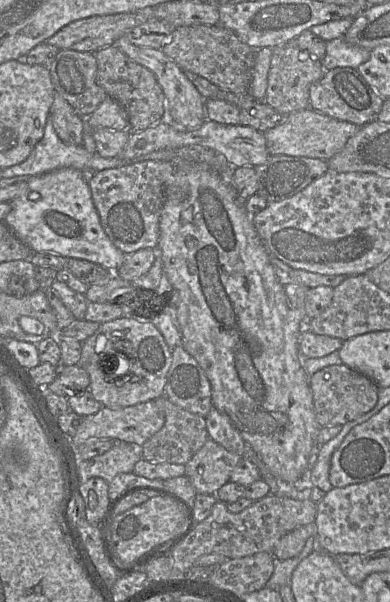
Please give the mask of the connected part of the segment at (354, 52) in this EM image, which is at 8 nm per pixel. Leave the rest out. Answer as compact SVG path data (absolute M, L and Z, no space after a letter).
M344 37L326 41L326 53L320 60L325 71L336 67L357 68L367 61L370 50L347 43Z

